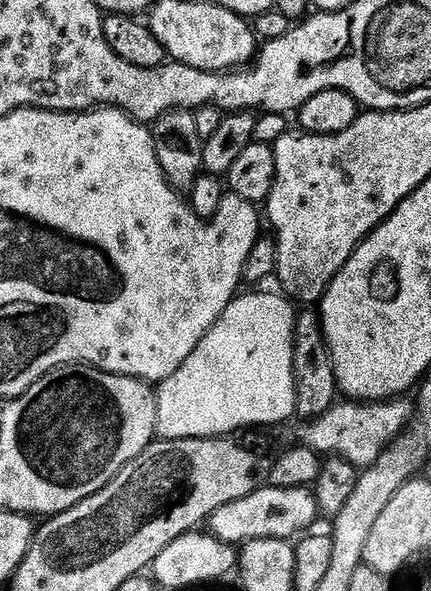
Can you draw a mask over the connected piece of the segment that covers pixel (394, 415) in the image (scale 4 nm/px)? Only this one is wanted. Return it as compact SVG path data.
M404 396L340 401L344 402L335 401L318 417L301 423L297 439L318 454L337 455L356 468L367 468L375 463L381 451L405 429L404 424L412 416L411 401Z

